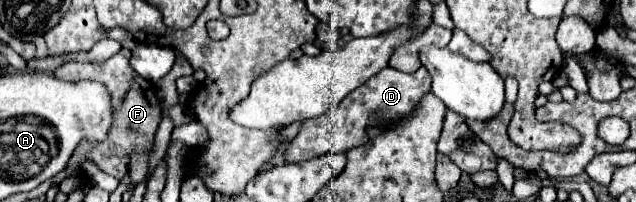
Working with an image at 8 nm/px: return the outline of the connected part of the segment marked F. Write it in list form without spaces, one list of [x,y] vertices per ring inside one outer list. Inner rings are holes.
[[[121,49],[117,55],[107,59],[103,65],[87,65],[87,63],[83,65],[83,63],[71,61],[71,63],[65,63],[59,69],[55,69],[55,77],[63,79],[63,81],[83,81],[83,79],[101,81],[109,89],[109,97],[113,101],[113,125],[109,129],[109,137],[105,137],[105,141],[99,141],[97,145],[85,141],[85,145],[81,145],[75,151],[75,155],[71,159],[71,169],[79,167],[79,161],[83,157],[91,157],[99,169],[103,169],[105,173],[109,173],[117,179],[123,179],[127,173],[129,153],[135,149],[145,151],[153,143],[155,131],[161,121],[161,109],[157,103],[155,85],[145,81],[137,73],[133,73],[133,69],[129,65],[129,57],[131,57],[131,51]]]

